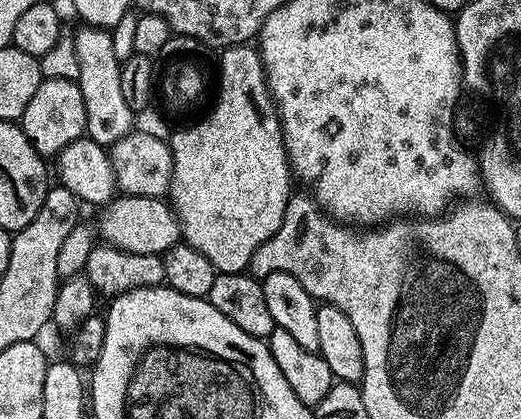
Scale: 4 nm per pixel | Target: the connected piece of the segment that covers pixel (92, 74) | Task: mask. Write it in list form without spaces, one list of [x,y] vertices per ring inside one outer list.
[[[82,27],[74,33],[74,42],[76,43],[76,63],[80,63],[80,75],[77,82],[80,87],[80,95],[84,95],[84,111],[86,112],[86,131],[85,136],[91,137],[96,143],[104,147],[109,147],[118,141],[128,132],[131,132],[133,121],[136,121],[134,114],[124,103],[124,94],[120,92],[120,71],[121,64],[118,63],[115,56],[115,48],[111,34],[105,29],[95,27]]]

